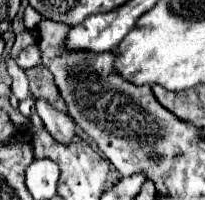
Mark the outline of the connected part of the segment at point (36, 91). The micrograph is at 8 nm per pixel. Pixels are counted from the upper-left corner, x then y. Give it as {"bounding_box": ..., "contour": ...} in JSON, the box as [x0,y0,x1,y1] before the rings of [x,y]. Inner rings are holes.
{"bounding_box":[29,63,67,113],"contour":[[[41,63],[39,67],[39,73],[35,71],[29,71],[29,89],[31,89],[31,95],[33,97],[43,97],[47,99],[55,109],[67,113],[67,107],[65,107],[65,101],[61,99],[61,93],[57,91],[55,83],[53,83],[53,75],[49,73],[49,69]]]}

